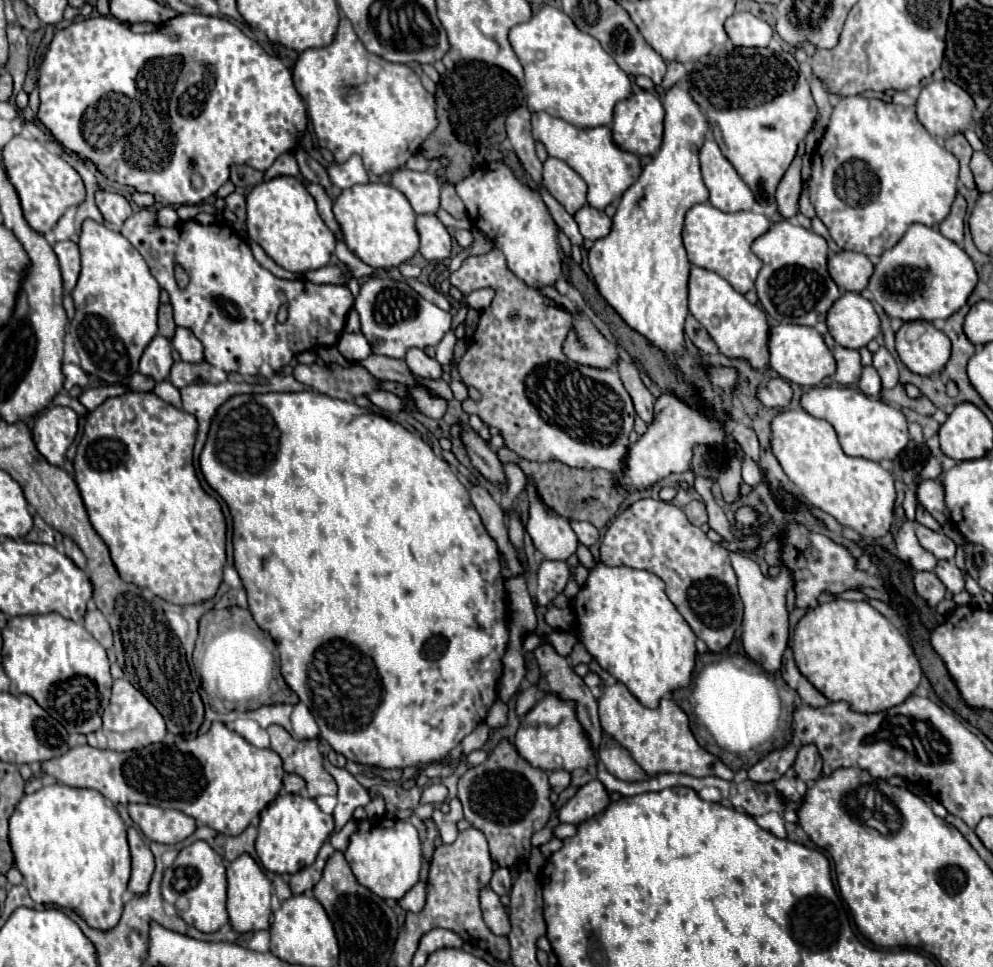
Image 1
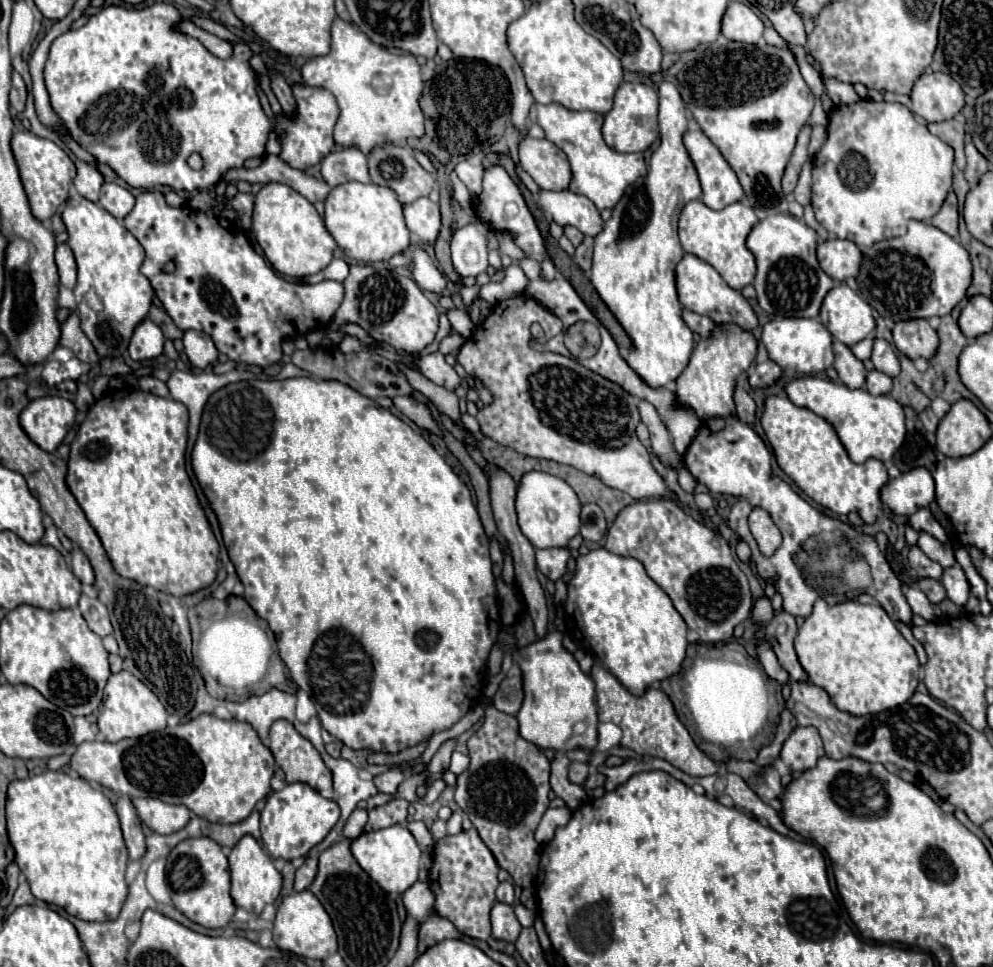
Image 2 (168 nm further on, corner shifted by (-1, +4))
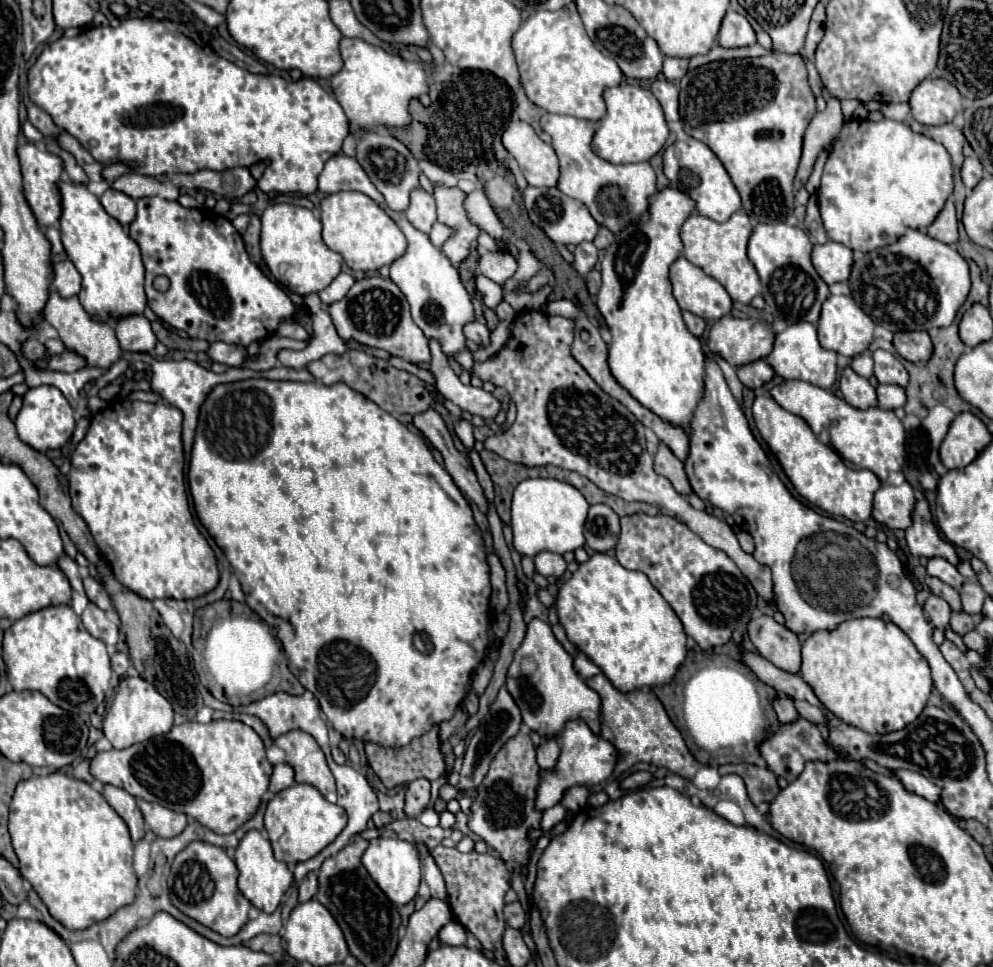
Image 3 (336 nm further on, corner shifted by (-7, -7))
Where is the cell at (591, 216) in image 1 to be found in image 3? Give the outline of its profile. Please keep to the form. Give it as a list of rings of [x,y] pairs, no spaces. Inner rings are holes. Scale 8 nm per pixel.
[[[529,185],[523,191],[523,203],[525,203],[529,219],[535,225],[539,225],[553,243],[579,245],[583,241],[593,241],[599,231],[599,225],[595,223],[595,219],[591,219],[591,213],[587,211],[587,207],[583,207],[583,203],[579,203],[577,199],[563,195],[555,187],[531,187]]]

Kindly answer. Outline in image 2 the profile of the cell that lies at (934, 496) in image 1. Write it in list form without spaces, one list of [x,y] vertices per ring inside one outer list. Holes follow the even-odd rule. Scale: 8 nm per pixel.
[[[913,468],[889,484],[881,492],[883,504],[895,514],[911,516],[919,508],[927,508],[935,500],[935,482],[927,468]]]

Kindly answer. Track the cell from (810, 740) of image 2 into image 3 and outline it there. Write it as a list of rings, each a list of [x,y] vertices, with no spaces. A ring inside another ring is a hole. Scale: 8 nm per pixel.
[[[801,717],[793,723],[783,723],[775,735],[771,735],[769,739],[765,739],[759,745],[759,753],[765,759],[767,767],[777,777],[783,777],[785,781],[797,779],[807,761],[827,761],[829,759],[829,749],[821,737],[819,727],[807,719],[801,719]]]

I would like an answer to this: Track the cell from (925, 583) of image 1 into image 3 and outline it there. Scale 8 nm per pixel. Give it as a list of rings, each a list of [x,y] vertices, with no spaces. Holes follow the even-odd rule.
[[[929,595],[929,599],[923,605],[925,613],[929,615],[929,621],[935,629],[947,629],[949,627],[949,617],[951,617],[951,607],[947,605],[945,599],[939,599],[937,595]]]

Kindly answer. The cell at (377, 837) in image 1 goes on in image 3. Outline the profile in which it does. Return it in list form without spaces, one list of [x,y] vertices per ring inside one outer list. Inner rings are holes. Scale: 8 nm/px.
[[[385,835],[371,839],[367,851],[363,853],[363,865],[369,871],[369,875],[375,879],[375,883],[381,887],[381,891],[391,899],[391,903],[405,905],[415,899],[421,883],[421,861],[419,861],[419,851],[413,843],[403,839],[391,839]]]

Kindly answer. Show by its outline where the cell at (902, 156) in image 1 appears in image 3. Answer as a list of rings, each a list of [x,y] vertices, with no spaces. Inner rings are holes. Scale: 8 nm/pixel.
[[[881,119],[877,123],[873,123],[873,121],[851,121],[851,123],[845,123],[845,127],[839,133],[839,137],[835,139],[833,149],[829,153],[829,159],[825,163],[825,171],[823,171],[823,177],[821,177],[821,187],[817,191],[817,197],[819,197],[819,209],[821,209],[823,225],[825,225],[827,237],[831,241],[843,243],[843,245],[847,245],[853,251],[873,251],[875,247],[891,245],[899,237],[901,229],[911,227],[911,229],[925,231],[927,223],[931,223],[931,219],[935,219],[935,215],[943,209],[943,203],[947,201],[947,197],[951,195],[951,191],[953,191],[953,167],[951,167],[951,157],[947,155],[947,149],[941,143],[935,143],[933,139],[929,139],[925,135],[913,133],[909,129],[909,125],[905,125],[905,123],[891,121],[891,119]]]

